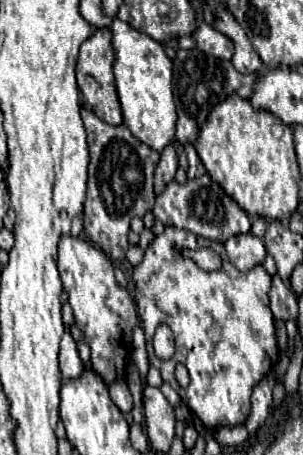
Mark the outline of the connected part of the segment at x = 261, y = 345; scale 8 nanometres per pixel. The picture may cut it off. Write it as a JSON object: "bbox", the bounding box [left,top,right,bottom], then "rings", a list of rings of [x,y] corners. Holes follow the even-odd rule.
{"bbox":[133,227,279,431],"rings":[[[165,227],[161,235],[153,239],[153,243],[145,251],[145,259],[133,269],[133,281],[135,281],[135,301],[137,301],[137,311],[143,323],[143,331],[147,337],[147,355],[149,363],[155,365],[161,371],[161,377],[165,383],[169,383],[183,399],[183,403],[201,419],[201,423],[215,431],[221,425],[233,427],[239,425],[247,419],[247,413],[251,409],[249,397],[251,389],[263,379],[263,373],[267,373],[275,359],[279,357],[277,341],[275,341],[275,325],[273,325],[273,315],[269,309],[269,299],[267,291],[271,285],[271,275],[265,275],[265,269],[257,265],[251,271],[239,271],[231,261],[227,259],[227,253],[221,243],[213,243],[213,251],[221,257],[223,265],[219,271],[207,273],[199,269],[191,259],[183,259],[179,253],[181,249],[201,249],[205,245],[203,237],[193,235],[191,231],[185,229],[175,229],[175,227]],[[159,325],[169,325],[175,337],[175,355],[167,361],[159,361],[153,355],[153,333]],[[185,363],[191,383],[187,389],[181,389],[177,379],[175,379],[175,365]]]}

